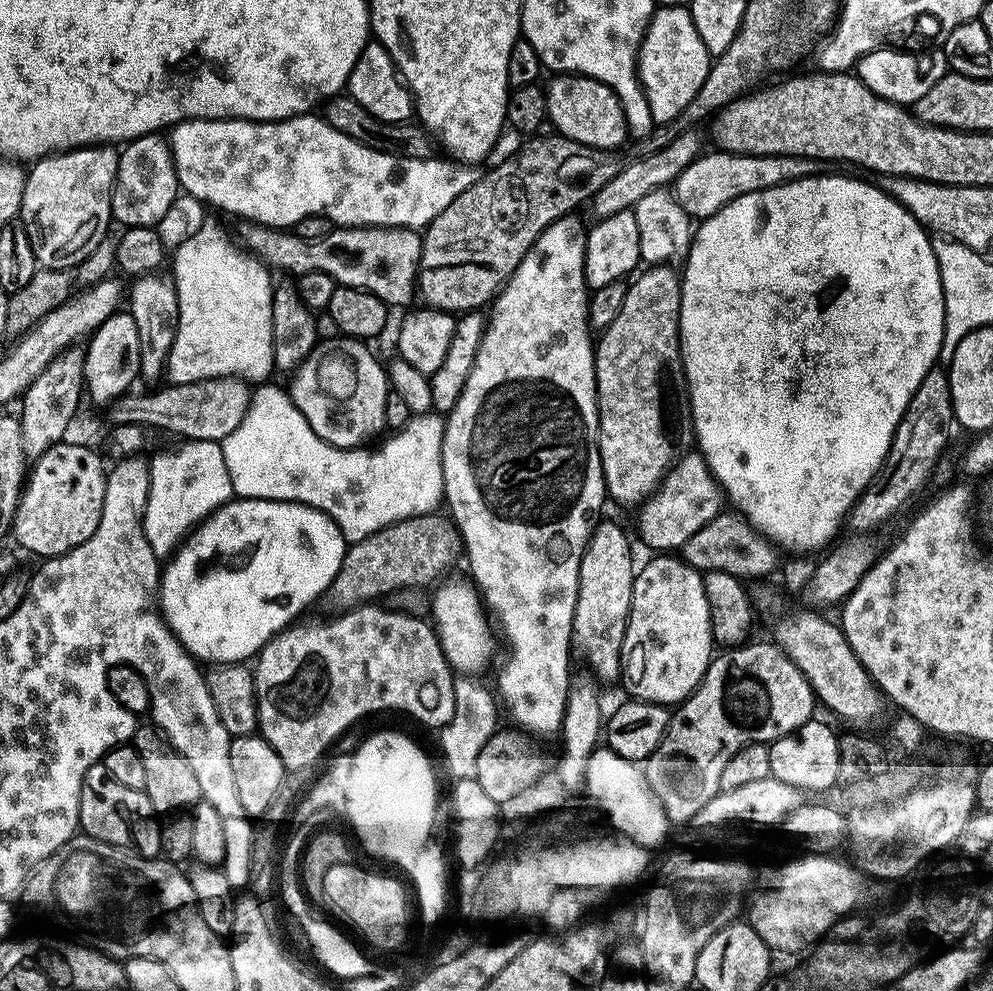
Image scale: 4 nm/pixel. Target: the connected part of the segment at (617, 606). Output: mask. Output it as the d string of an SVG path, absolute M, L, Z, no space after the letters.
M604 520L591 529L588 546L584 549L584 557L580 561L580 585L572 623L572 640L580 647L582 655L588 659L590 667L596 671L600 680L619 681L622 676L622 653L625 651L624 631L628 629L628 611L632 601L632 552L628 549L628 536L612 520Z

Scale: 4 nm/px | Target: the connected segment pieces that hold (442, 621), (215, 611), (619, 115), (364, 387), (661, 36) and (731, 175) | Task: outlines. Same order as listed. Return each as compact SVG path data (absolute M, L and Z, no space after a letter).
M452 580L437 590L436 597L430 600L430 616L432 612L431 619L449 664L457 673L476 678L492 660L492 628L484 617L484 604L479 596L481 593L465 580Z
M233 498L207 513L175 549L176 557L165 568L163 565L159 577L163 623L180 647L197 661L233 666L247 656L255 657L269 640L295 621L292 619L311 600L319 601L338 574L345 551L346 541L340 527L325 512L309 504Z
M556 74L551 78L553 80L546 84L544 98L548 107L547 119L559 135L593 150L616 148L623 142L626 137L624 107L610 86L592 76L579 74Z
M351 338L341 339L341 344L336 344L324 357L319 360L318 355L312 354L301 361L295 369L296 377L292 380L290 395L301 414L310 422L314 434L322 438L335 448L355 448L363 445L367 436L372 436L376 431L384 428L384 410L386 398L390 391L390 385L386 375L386 368L383 363L372 357L369 345L363 340Z
M657 7L636 51L636 74L648 100L653 125L668 126L675 122L698 90L702 90L709 67L710 57L702 38L698 38L691 11L687 7Z
M712 150L709 156L704 155L697 155L674 182L676 200L692 218L713 216L722 210L722 206L742 194L754 194L758 190L789 184L791 180L801 180L813 175L818 168L817 161L804 156L743 156L719 150Z

